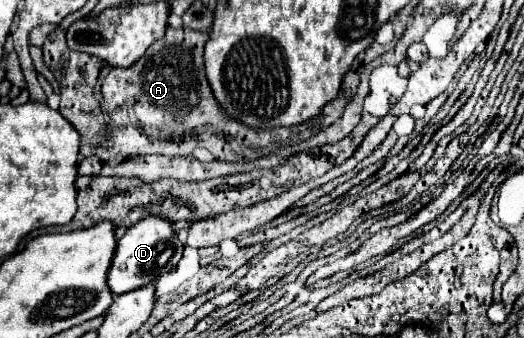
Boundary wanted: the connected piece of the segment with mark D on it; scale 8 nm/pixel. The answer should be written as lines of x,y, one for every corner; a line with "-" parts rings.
145,216
133,228
129,228
123,238
117,242
115,256
111,260
111,272
107,272
107,286
115,296
131,292
135,288
143,288
163,274
171,272
177,262
181,260
183,244
179,242
177,234
171,230
171,222
161,216

